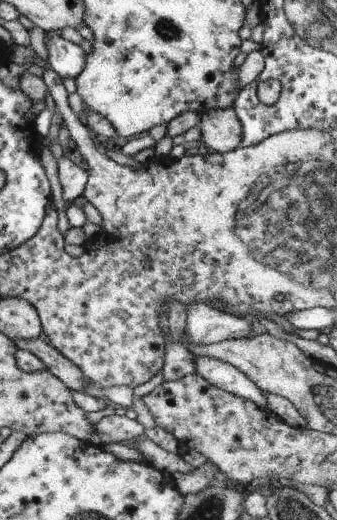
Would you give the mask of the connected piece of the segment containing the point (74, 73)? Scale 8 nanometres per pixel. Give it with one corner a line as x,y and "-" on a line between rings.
47,32
48,40
45,46
48,52
48,62
64,80
67,78
77,78
81,70
85,68
85,52
83,48
64,39
60,32

